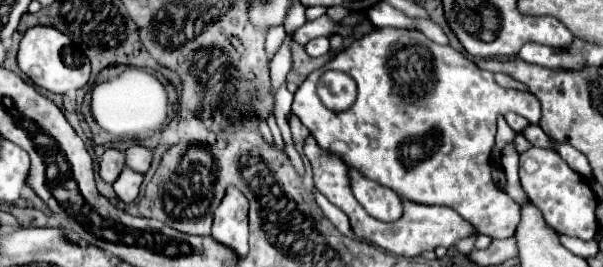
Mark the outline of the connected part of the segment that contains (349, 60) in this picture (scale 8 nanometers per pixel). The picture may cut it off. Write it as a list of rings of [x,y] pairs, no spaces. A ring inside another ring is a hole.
[[[375,28],[373,32],[355,40],[349,48],[341,50],[327,64],[313,70],[297,88],[291,112],[309,128],[323,150],[337,154],[347,166],[365,178],[395,190],[399,196],[411,202],[449,206],[469,224],[473,224],[479,234],[487,234],[491,238],[509,238],[517,230],[521,206],[495,186],[489,158],[495,144],[497,116],[521,112],[531,124],[539,124],[539,102],[533,94],[501,88],[495,82],[493,72],[477,68],[475,62],[451,46],[439,46],[419,30]],[[325,70],[341,70],[355,78],[359,94],[349,110],[331,112],[321,104],[315,86]]]

